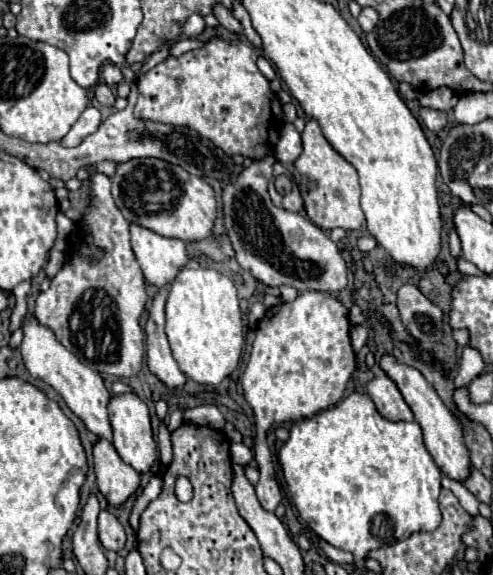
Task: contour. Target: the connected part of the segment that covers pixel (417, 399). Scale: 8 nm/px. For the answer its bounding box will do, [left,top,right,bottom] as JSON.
[380,356,470,482]

